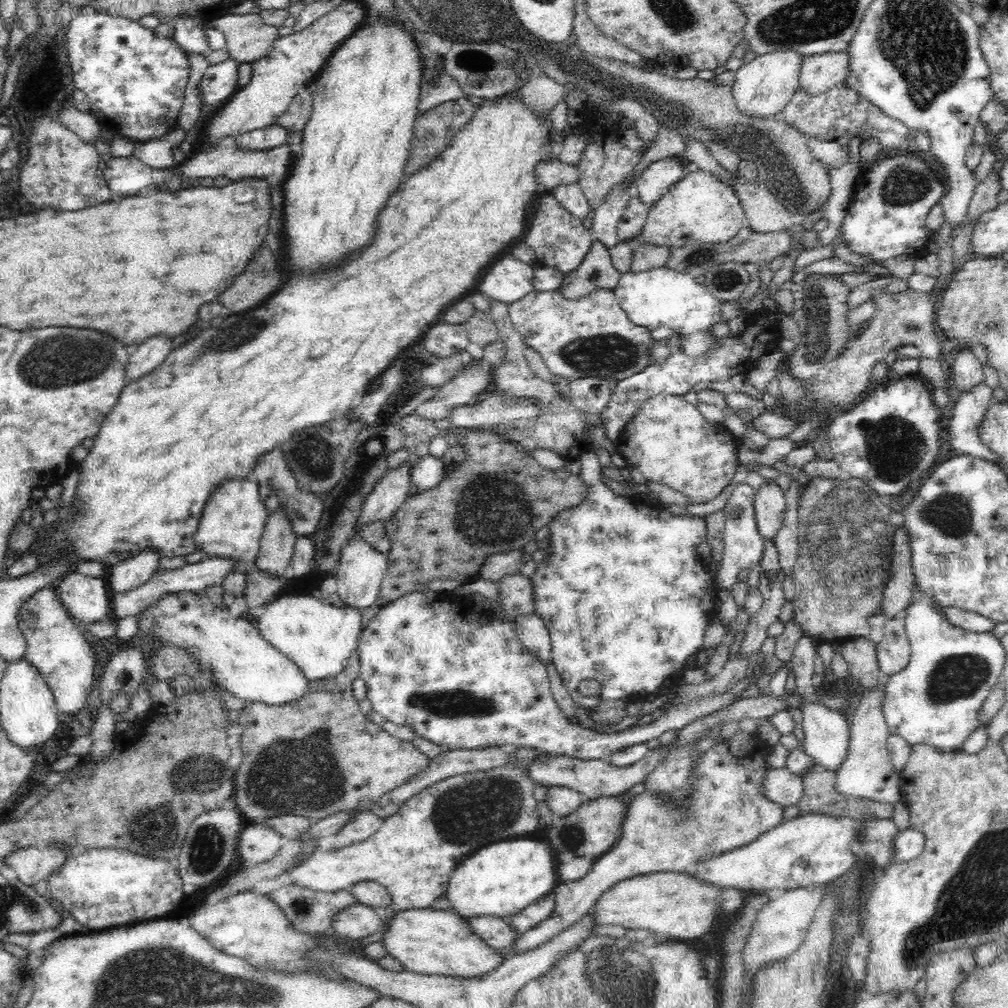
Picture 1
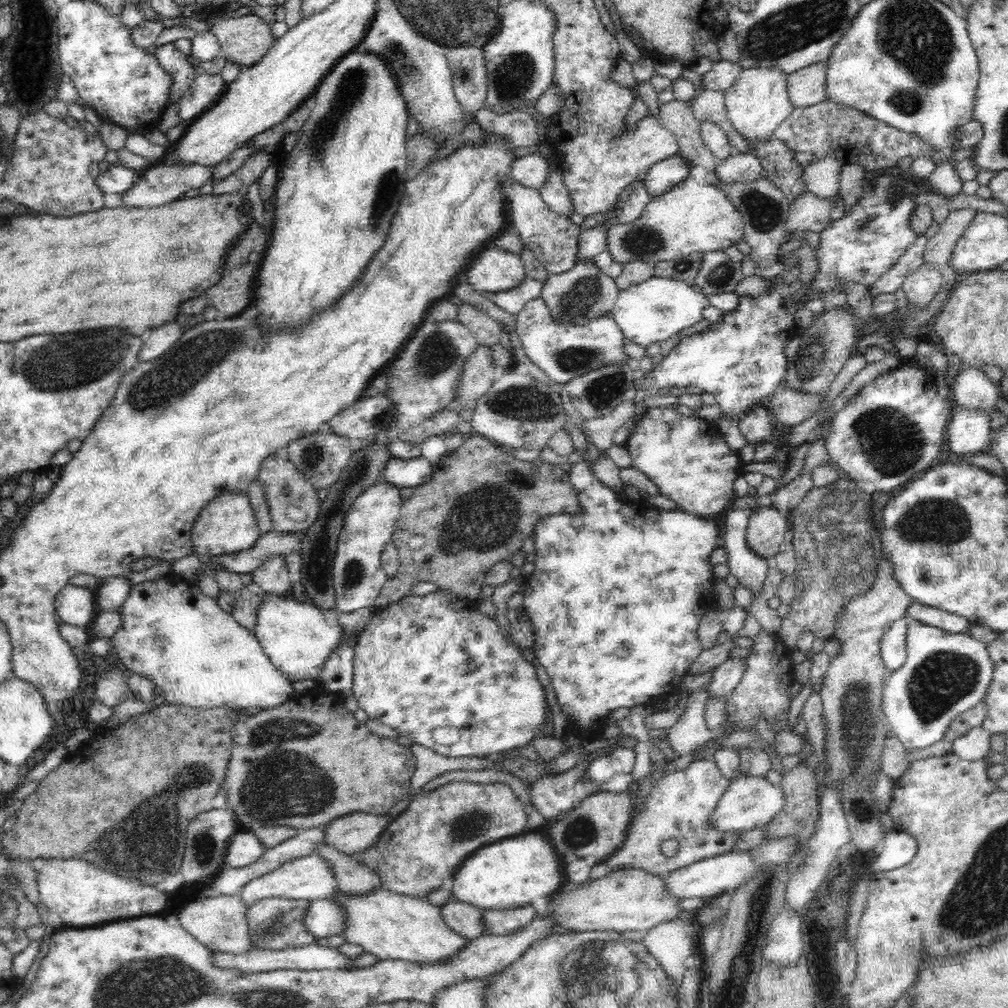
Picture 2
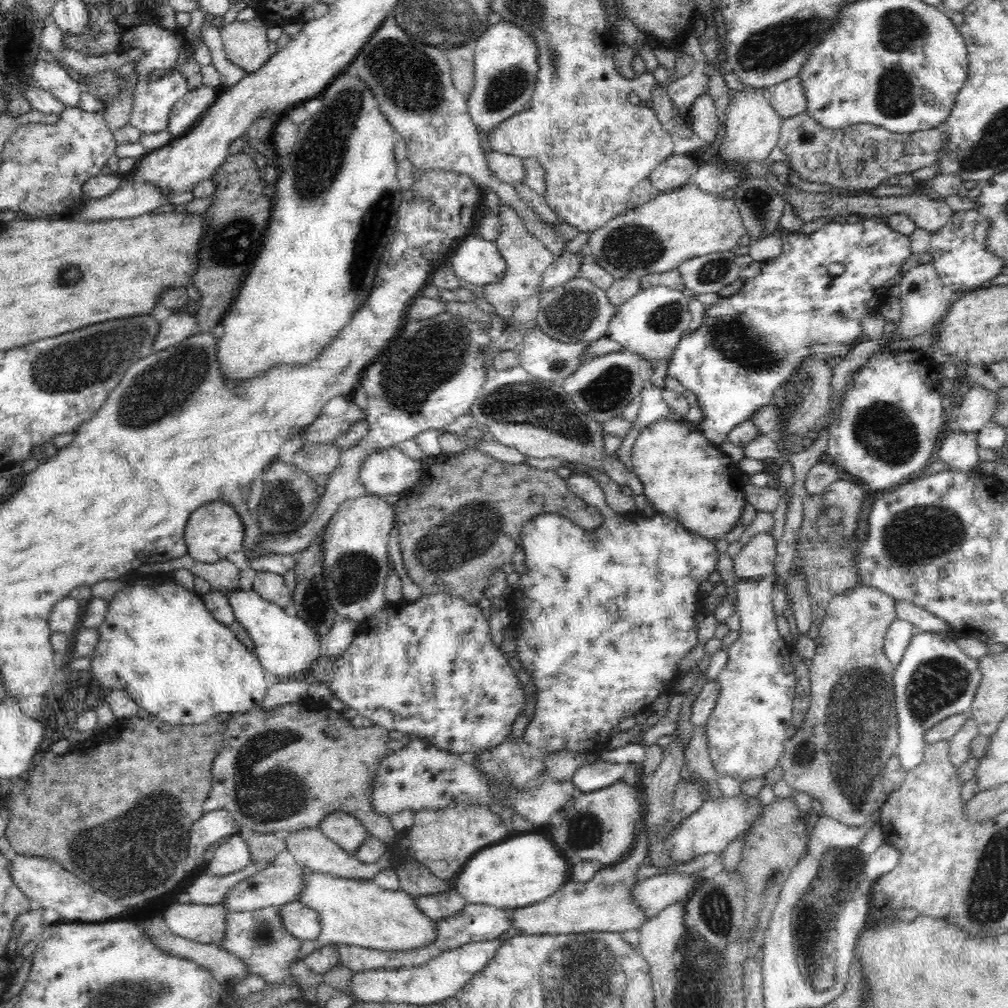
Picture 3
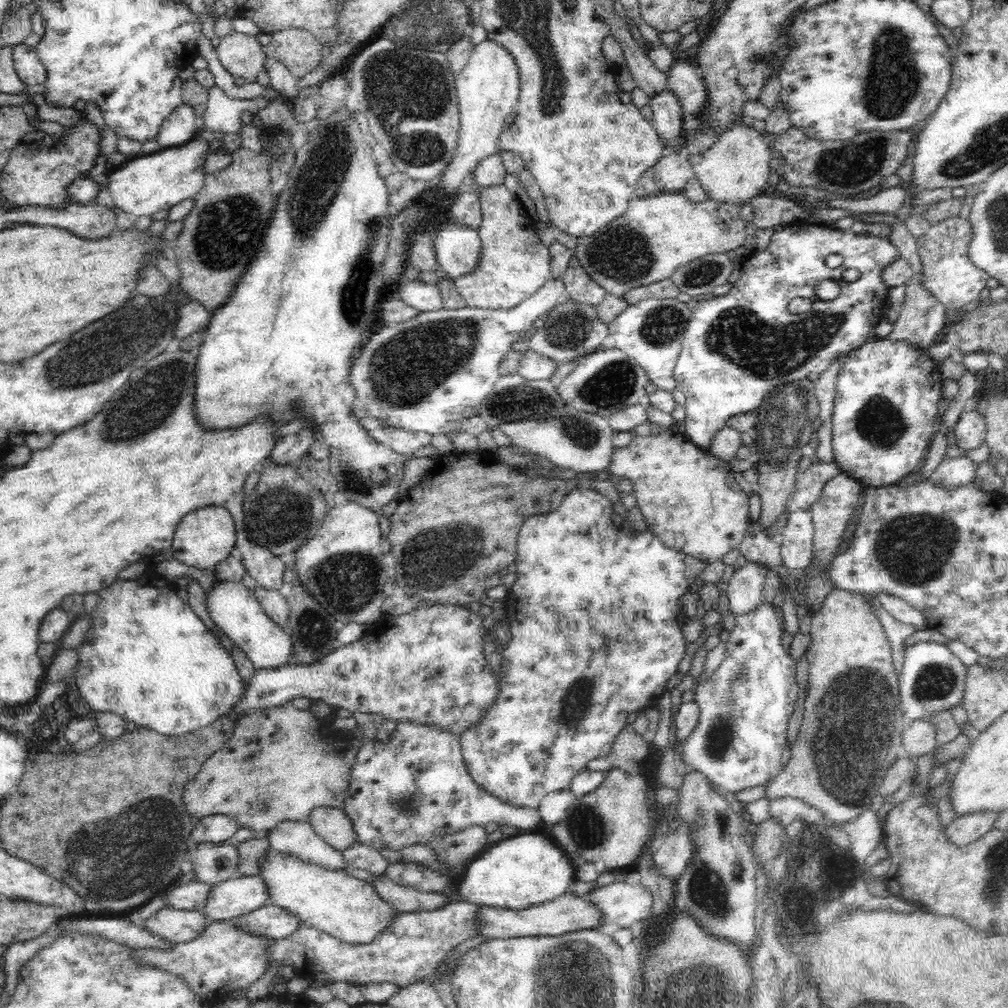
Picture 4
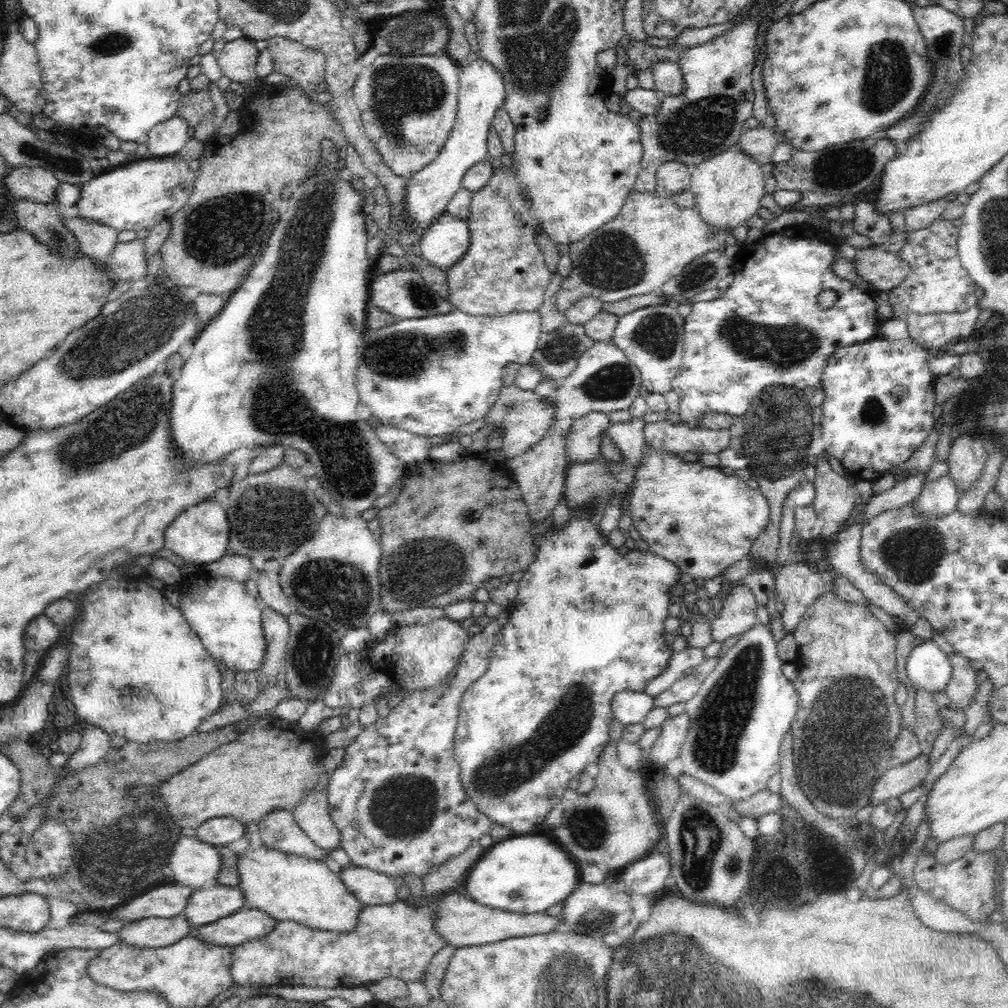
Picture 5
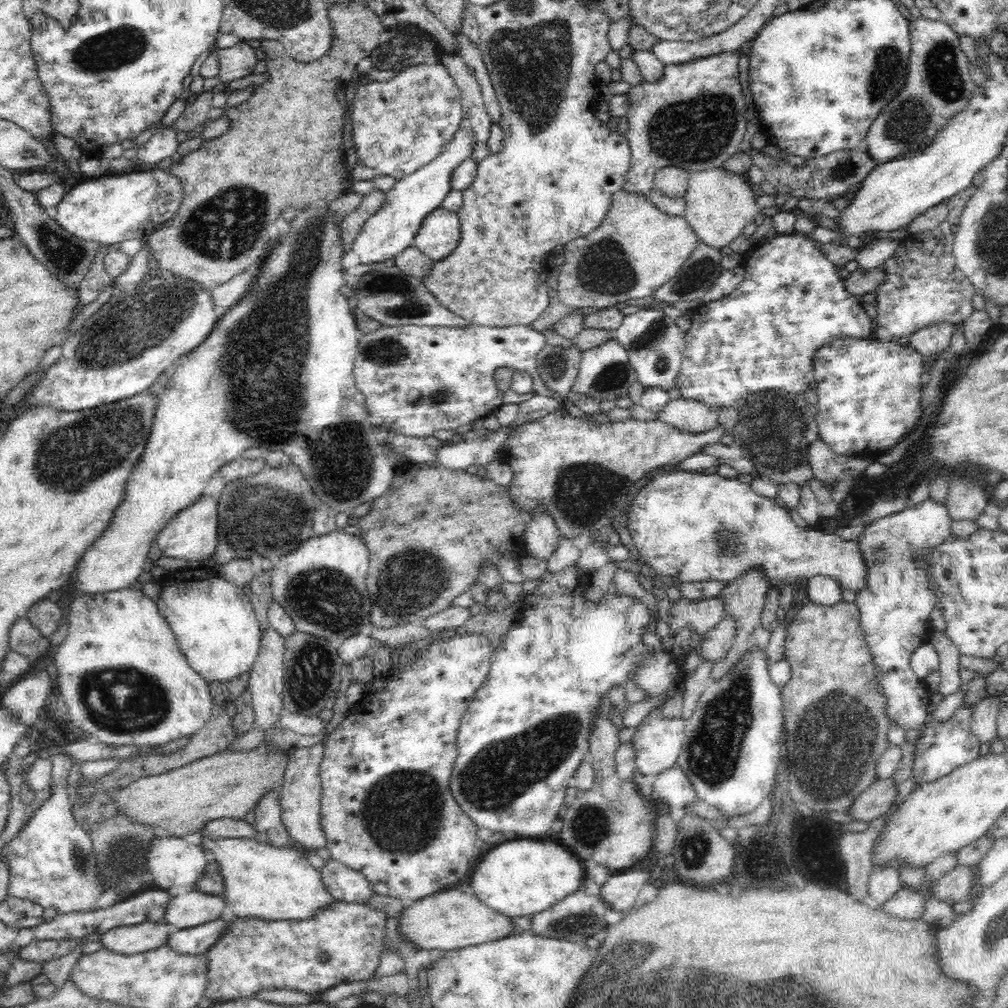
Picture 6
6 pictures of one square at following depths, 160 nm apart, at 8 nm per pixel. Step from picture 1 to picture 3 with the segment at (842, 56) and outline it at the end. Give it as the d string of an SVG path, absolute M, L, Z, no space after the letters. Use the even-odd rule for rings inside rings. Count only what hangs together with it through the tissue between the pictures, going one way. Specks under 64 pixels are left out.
M798 75L769 88L768 97L772 109L782 119L805 113L808 108L804 87Z

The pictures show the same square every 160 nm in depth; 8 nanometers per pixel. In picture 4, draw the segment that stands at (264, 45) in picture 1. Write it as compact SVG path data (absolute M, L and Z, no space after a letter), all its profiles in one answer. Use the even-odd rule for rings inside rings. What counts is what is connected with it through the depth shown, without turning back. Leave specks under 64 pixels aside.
M232 32L221 38L216 51L222 66L234 78L244 78L246 82L255 82L268 61L257 38L241 32Z

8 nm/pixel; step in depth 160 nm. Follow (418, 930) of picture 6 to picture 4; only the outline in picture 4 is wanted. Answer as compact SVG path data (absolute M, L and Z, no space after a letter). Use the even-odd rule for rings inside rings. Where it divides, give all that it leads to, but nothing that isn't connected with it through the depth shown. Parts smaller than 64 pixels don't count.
M570 889L556 900L530 906L522 910L496 907L479 907L477 921L480 936L486 939L522 938L530 936L560 936L577 930L597 928L601 919L600 911L595 908L587 895L573 895Z

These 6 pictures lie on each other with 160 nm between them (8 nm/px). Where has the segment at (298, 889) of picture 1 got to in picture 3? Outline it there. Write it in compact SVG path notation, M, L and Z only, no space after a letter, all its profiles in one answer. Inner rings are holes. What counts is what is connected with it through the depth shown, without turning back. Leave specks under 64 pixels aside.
M268 906L268 908L261 908L260 910L250 910L250 912L228 913L225 916L224 940L218 942L216 946L220 946L220 949L241 958L246 963L248 975L257 974L264 978L268 984L282 984L282 982L292 984L292 974L289 969L301 949L302 942L288 933L279 915L279 908L280 906Z

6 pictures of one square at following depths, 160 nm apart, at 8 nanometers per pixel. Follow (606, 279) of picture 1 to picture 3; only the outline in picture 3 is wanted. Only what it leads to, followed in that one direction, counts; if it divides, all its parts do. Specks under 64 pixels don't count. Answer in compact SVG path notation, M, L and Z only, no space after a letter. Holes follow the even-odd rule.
M574 276L570 278L564 286L558 286L558 288L552 288L550 292L544 292L541 294L539 300L539 310L537 313L537 328L544 334L547 334L554 340L560 342L576 342L576 340L583 340L585 342L591 342L592 338L602 338L607 334L608 326L615 313L615 308L610 300L606 298L606 293L601 288L596 288L592 282L583 276Z

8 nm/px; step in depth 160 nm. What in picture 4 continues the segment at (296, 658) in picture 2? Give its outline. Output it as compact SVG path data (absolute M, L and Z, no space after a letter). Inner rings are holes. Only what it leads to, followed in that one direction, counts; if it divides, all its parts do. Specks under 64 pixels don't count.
M231 580L219 581L214 588L206 591L206 610L210 620L219 632L224 632L228 640L237 646L241 652L252 662L255 670L273 669L296 662L292 654L292 641L286 628L280 628L262 610L255 596L255 591L248 590L242 582Z

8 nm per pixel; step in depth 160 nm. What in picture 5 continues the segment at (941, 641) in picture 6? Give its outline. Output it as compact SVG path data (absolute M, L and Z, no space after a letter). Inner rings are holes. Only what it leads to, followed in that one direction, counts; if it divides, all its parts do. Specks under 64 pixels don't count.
M947 654L952 665L952 676L946 683L945 693L950 697L952 704L958 709L966 711L974 696L978 683L976 670L970 667L970 659L956 654Z

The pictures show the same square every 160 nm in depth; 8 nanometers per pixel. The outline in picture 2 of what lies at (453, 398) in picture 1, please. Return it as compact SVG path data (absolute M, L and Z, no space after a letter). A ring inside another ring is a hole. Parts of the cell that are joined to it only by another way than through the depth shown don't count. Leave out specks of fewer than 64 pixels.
M479 345L464 362L456 398L448 404L448 409L454 411L456 406L462 406L468 400L482 398L500 377L500 373L500 368L494 365L491 346Z

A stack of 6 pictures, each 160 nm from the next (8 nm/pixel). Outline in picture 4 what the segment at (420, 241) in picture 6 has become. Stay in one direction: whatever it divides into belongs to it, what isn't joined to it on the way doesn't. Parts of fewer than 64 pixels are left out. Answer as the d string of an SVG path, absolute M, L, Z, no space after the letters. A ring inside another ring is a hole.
M442 223L433 237L438 265L449 278L470 274L480 262L481 242L477 230L460 223Z

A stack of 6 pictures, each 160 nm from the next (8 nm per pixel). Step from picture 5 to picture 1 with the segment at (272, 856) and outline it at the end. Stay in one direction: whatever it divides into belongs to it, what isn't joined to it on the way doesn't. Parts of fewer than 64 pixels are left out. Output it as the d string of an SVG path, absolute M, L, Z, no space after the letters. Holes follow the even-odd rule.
M432 906L425 909L399 910L391 914L388 919L383 919L382 943L386 947L386 953L402 964L404 970L416 974L478 978L483 974L496 970L504 958L501 952L486 945L483 939L472 933L468 923L462 918L456 909L434 909Z

